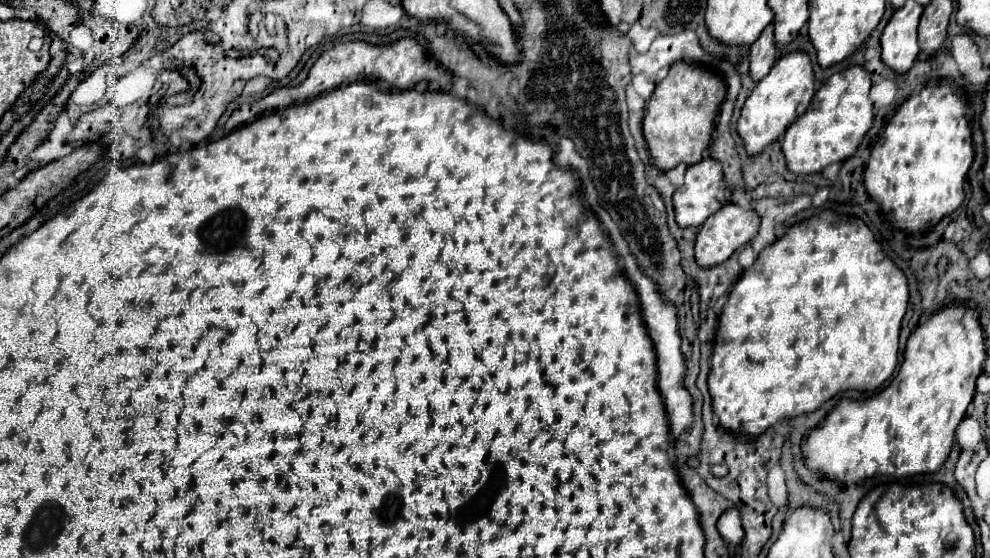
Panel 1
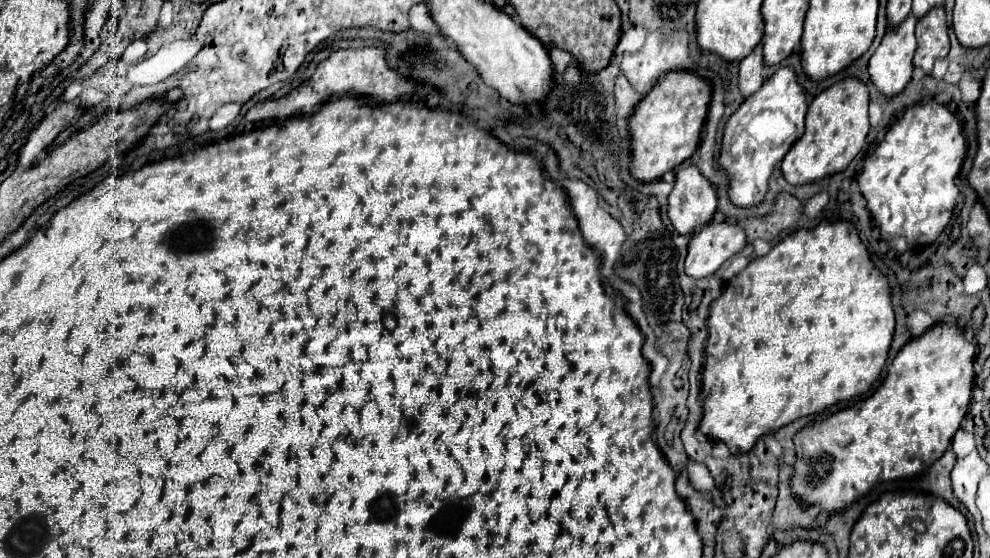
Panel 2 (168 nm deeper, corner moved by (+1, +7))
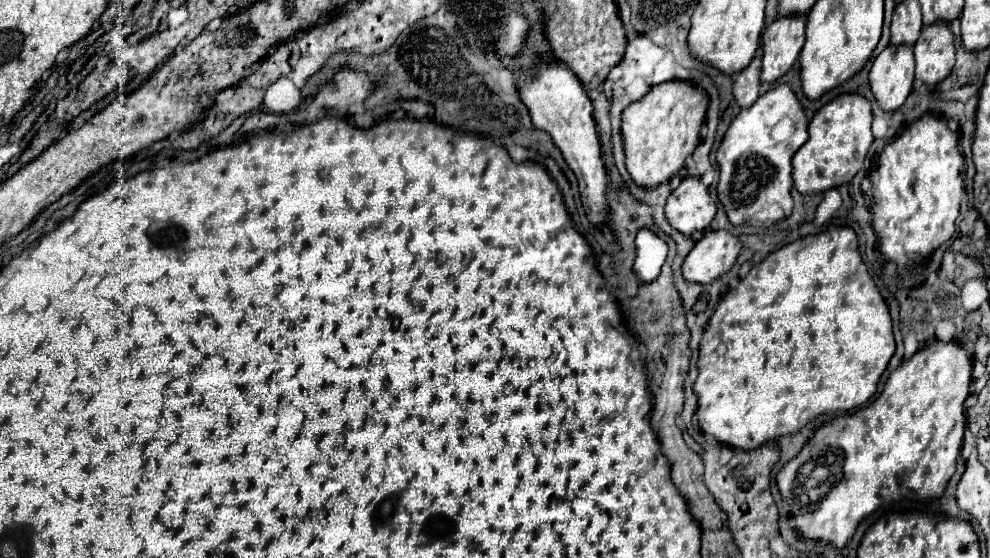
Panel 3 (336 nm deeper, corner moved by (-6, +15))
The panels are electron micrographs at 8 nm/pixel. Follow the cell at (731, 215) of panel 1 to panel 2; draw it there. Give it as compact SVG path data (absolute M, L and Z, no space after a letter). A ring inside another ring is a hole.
M709 222L689 242L685 272L697 280L707 278L743 248L745 232L735 222Z

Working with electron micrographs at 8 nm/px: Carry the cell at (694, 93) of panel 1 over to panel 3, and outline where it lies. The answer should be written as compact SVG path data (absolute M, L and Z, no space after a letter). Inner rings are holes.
M668 80L652 86L650 92L632 102L622 112L622 140L626 150L626 168L632 180L644 188L668 182L684 168L688 154L700 144L700 128L706 120L710 98L690 80Z

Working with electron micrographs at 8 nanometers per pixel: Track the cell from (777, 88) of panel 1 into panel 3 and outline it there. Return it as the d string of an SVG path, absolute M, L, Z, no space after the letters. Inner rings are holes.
M778 84L764 92L750 108L742 108L732 120L716 152L720 164L718 198L732 224L772 224L792 210L792 156L808 140L808 118L790 84Z

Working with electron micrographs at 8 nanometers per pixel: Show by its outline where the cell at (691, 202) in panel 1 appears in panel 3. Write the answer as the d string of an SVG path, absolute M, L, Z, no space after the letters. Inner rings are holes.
M686 176L664 208L668 222L682 234L702 232L716 216L716 202L700 176Z

